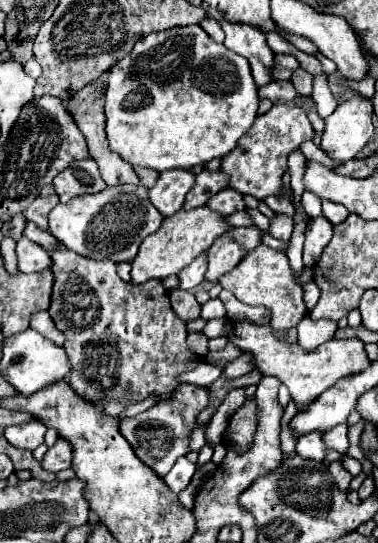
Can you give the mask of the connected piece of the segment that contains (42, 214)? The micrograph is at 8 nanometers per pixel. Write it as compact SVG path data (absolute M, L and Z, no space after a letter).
M49 194L49 196L37 196L35 200L33 200L33 204L23 212L23 216L27 218L27 220L31 220L31 222L35 222L41 230L45 230L45 232L49 232L49 224L47 224L47 214L49 214L49 210L53 208L53 206L57 206L59 204L59 198L57 198L57 194Z

